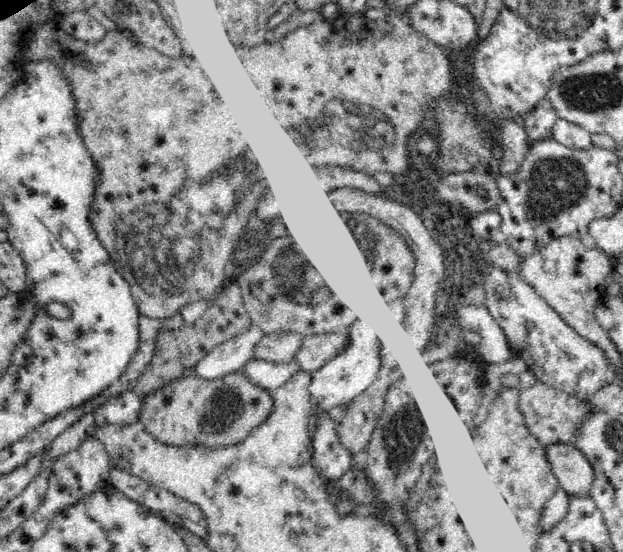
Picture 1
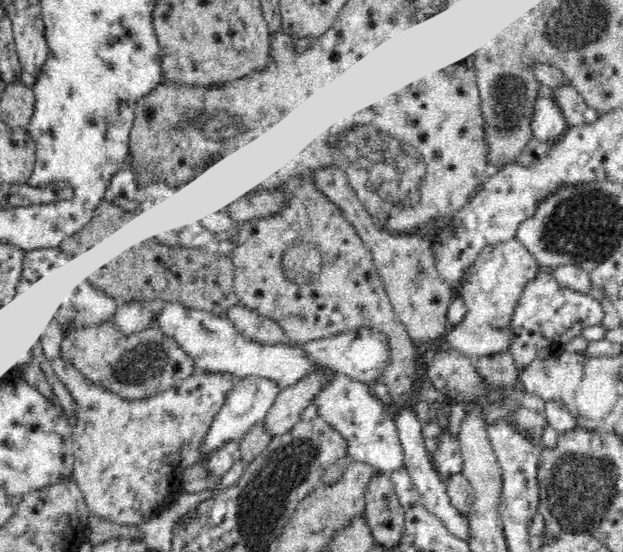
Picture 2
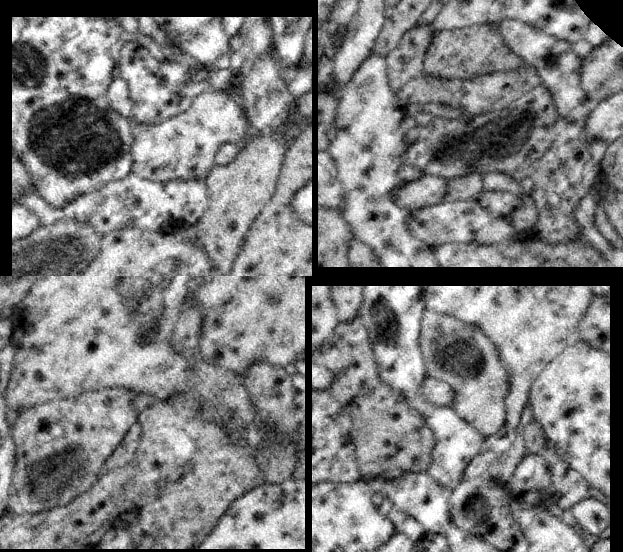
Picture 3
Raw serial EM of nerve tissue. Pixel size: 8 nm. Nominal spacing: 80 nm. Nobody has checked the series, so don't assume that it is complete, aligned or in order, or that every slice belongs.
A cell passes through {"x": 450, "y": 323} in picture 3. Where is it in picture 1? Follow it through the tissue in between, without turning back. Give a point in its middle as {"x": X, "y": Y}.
{"x": 188, "y": 410}

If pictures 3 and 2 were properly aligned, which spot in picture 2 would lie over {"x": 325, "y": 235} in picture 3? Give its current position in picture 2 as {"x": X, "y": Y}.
{"x": 311, "y": 323}

